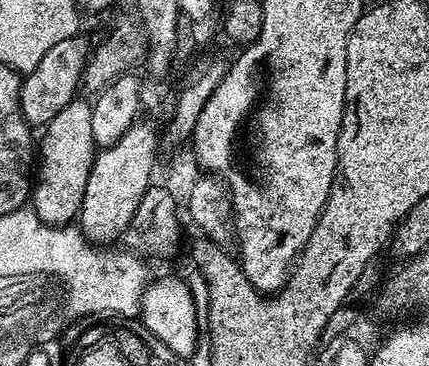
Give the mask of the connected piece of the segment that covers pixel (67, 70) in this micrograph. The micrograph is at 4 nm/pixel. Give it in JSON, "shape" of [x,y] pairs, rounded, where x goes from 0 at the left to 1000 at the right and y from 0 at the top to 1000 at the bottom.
{"shape":[[[196,90],[152,96],[145,112],[135,112],[119,134],[107,134],[89,178],[79,178],[54,208],[47,230],[47,295],[68,347],[110,347],[117,331],[126,331],[126,320],[135,320],[135,309],[145,309],[145,298],[154,298],[154,287],[163,287],[168,270],[179,268],[191,238],[196,175],[214,148],[214,131],[217,120],[205,117]]]}

